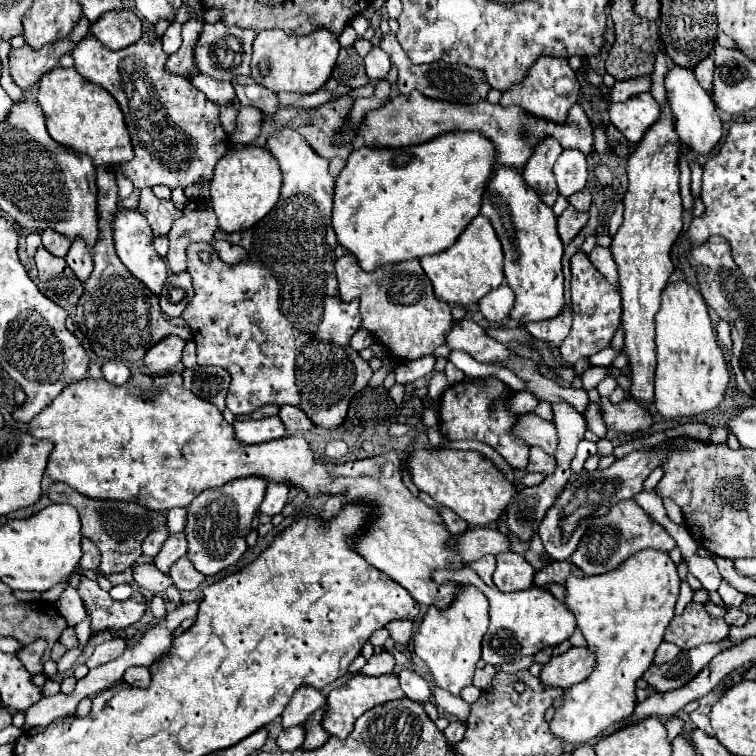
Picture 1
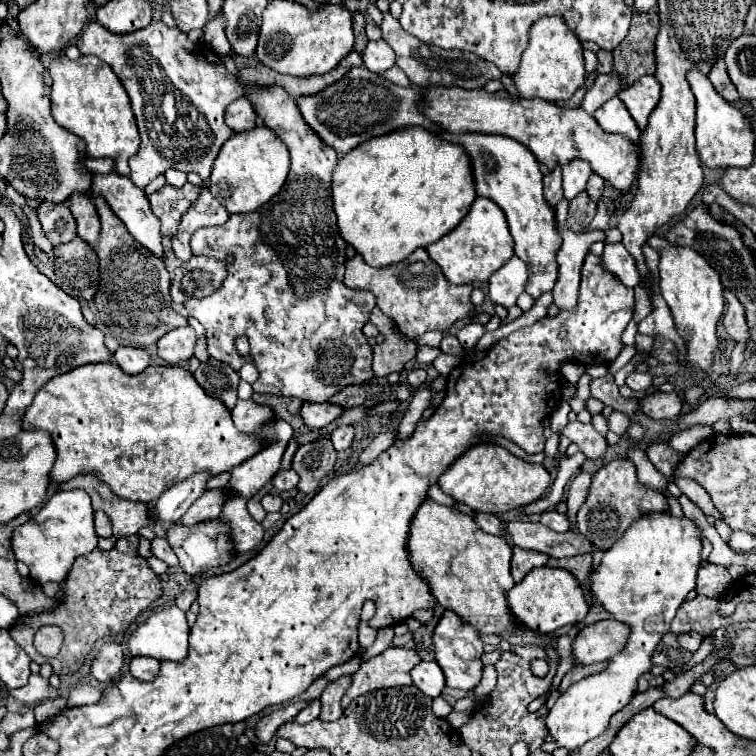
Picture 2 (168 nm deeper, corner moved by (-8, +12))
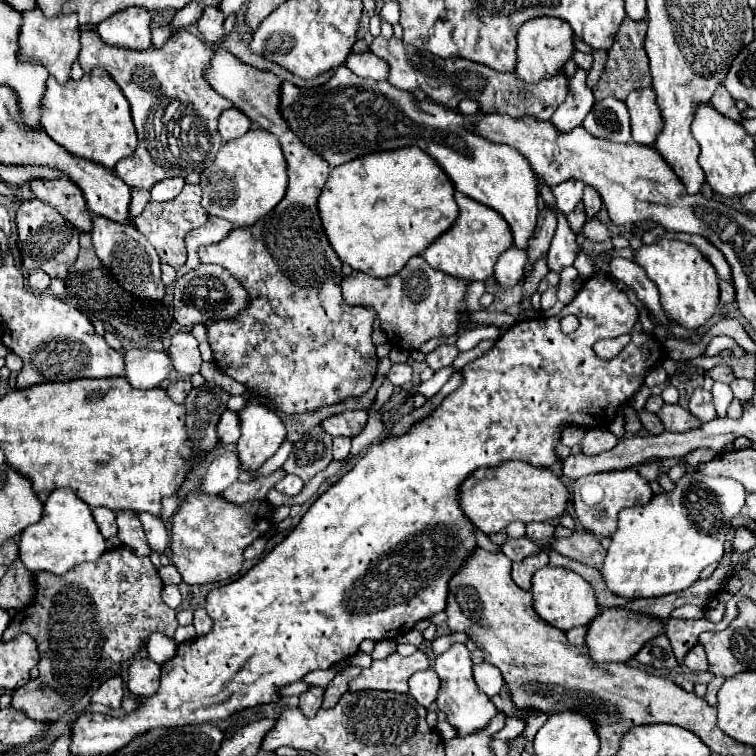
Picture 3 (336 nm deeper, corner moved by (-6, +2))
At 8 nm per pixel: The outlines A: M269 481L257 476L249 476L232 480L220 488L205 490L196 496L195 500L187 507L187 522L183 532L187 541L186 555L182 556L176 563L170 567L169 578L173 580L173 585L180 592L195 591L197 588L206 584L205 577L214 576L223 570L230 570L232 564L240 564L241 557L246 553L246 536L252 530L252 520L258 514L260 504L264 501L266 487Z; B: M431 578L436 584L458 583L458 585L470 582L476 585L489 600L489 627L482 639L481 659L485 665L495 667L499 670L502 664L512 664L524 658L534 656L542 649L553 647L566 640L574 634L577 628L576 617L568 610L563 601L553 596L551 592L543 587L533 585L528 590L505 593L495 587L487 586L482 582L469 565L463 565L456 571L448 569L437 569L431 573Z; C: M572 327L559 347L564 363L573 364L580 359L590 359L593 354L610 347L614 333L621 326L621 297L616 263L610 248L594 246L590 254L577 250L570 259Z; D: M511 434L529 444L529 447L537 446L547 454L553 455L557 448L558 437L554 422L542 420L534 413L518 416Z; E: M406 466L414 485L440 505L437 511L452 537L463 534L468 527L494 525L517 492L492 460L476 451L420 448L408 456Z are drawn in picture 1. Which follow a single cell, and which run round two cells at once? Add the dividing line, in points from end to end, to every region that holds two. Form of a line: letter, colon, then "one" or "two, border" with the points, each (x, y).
A: two, border (186, 554), (187, 559), (205, 576)
B: one
C: two, border (588, 255), (589, 261), (610, 282), (616, 285)
D: one
E: two, border (440, 505), (445, 505), (453, 510), (469, 526)

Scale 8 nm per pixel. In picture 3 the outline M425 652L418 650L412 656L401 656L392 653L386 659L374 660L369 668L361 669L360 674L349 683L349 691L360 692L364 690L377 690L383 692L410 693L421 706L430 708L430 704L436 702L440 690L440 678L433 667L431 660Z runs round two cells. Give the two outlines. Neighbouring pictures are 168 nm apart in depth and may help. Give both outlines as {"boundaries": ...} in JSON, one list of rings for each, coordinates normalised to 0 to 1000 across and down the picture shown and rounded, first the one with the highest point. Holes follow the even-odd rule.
{"boundaries":[[[[553,860],[545,868],[519,864],[511,872],[495,873],[488,884],[462,903],[462,914],[499,913],[507,915],[541,917],[540,898],[548,889],[570,884],[570,873]]],[[[573,882],[554,889],[548,889],[540,898],[541,917],[557,934],[569,937],[569,931],[577,929],[582,913],[582,897]]]]}

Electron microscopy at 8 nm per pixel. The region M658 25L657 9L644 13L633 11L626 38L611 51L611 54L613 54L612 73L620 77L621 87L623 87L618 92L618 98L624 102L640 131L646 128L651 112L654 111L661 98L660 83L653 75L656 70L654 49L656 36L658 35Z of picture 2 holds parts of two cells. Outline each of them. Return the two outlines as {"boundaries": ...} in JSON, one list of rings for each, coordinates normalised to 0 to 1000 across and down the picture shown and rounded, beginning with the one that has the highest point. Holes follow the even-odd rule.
{"boundaries":[[[[869,12],[852,17],[837,15],[828,50],[808,67],[810,97],[820,102],[821,115],[829,116],[849,101],[865,98],[865,65],[870,33]]],[[[865,99],[849,101],[836,112],[820,119],[817,130],[825,135],[847,173],[851,173],[874,130],[874,114]]]]}

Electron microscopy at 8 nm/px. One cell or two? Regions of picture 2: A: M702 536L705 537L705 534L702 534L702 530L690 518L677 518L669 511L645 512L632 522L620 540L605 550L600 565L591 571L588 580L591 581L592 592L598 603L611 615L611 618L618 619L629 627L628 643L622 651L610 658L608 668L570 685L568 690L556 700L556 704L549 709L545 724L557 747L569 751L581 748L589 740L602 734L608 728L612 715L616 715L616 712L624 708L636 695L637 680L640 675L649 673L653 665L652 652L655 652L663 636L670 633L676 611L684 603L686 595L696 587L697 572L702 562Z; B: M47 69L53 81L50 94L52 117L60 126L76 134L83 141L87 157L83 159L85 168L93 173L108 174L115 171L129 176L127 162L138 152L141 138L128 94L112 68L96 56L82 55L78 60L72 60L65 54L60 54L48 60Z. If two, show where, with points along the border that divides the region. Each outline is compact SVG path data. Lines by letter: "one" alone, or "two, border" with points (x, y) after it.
A: one
B: two, border (87, 158), (108, 157), (114, 164), (115, 170)

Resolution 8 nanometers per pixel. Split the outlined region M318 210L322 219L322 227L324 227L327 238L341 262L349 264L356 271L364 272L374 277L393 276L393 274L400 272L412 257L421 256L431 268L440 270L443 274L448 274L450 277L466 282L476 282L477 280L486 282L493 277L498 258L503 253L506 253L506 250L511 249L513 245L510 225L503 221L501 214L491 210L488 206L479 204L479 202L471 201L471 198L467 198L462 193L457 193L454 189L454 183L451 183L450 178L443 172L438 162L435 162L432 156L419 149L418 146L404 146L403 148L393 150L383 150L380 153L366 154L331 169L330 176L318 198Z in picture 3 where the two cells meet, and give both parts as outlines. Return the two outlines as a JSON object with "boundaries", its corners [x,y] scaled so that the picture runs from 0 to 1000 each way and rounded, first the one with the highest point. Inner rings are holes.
{"boundaries":[[[[534,193],[503,202],[484,204],[438,224],[421,262],[426,300],[451,347],[495,366],[520,365],[549,339],[589,311],[608,284],[601,242],[579,214],[553,193]]],[[[603,254],[602,265],[608,278],[603,294],[589,311],[563,328],[557,341],[574,357],[582,357],[595,366],[616,373],[643,373],[652,366],[659,341],[679,324],[675,298],[665,292],[663,283],[634,267],[623,266],[611,255]]]]}

